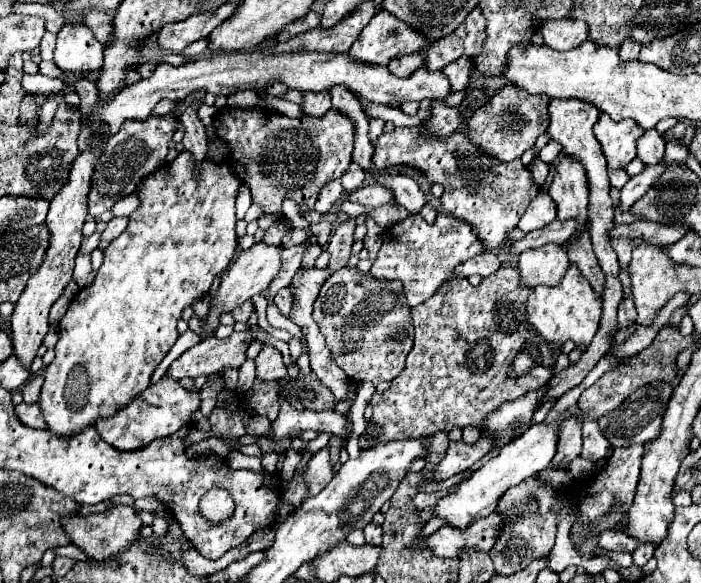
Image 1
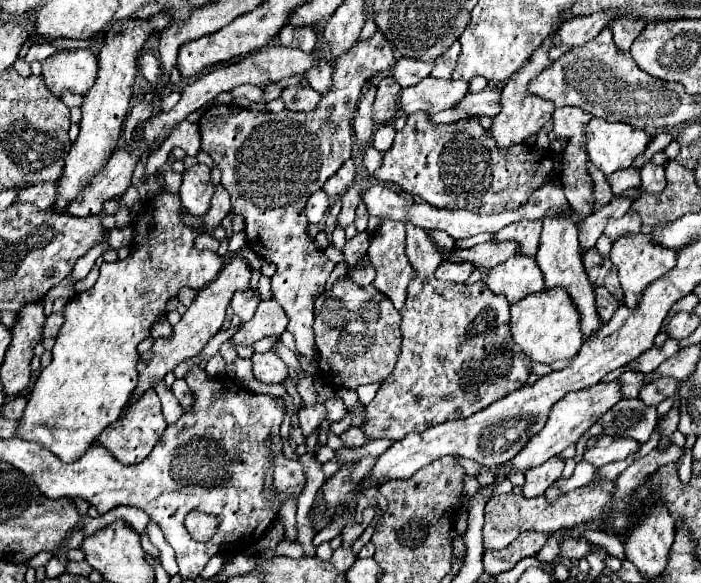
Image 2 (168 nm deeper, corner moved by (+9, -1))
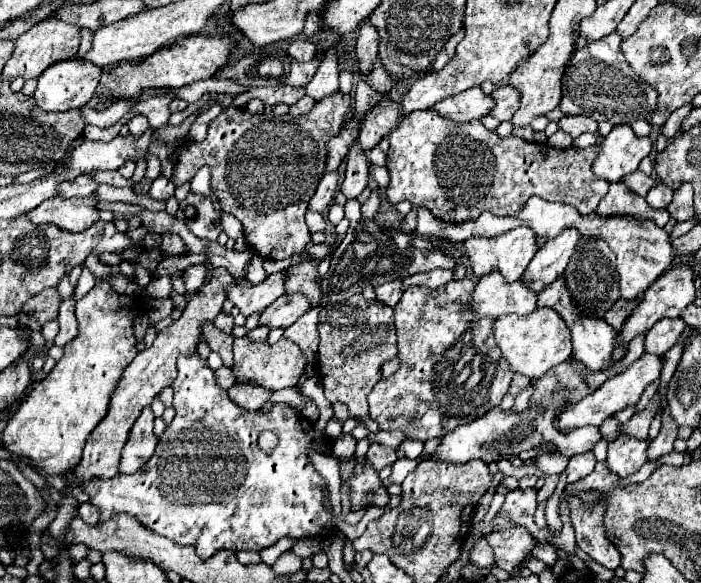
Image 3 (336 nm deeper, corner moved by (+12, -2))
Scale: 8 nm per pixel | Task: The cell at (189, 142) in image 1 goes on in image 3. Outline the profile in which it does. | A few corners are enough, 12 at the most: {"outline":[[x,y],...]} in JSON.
{"outline":[[188,193],[176,211],[188,229],[218,239],[222,225],[212,199]]}

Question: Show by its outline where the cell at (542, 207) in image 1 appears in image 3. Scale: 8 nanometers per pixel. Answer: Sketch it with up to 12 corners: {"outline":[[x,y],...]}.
{"outline":[[516,227],[464,243],[474,275],[522,277],[538,235]]}

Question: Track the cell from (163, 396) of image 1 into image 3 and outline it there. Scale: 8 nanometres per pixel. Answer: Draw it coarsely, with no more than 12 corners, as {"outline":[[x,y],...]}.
{"outline":[[144,407],[126,447],[120,473],[136,473],[154,453],[154,415]]}

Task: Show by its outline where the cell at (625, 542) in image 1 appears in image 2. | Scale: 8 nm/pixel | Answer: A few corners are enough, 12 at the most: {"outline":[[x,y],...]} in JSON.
{"outline":[[563,538],[559,556],[585,558],[593,546],[585,538]]}

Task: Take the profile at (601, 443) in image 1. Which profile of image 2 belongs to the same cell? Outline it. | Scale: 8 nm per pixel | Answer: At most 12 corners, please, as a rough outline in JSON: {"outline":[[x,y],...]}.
{"outline":[[597,438],[585,462],[601,468],[639,450],[633,438]]}

